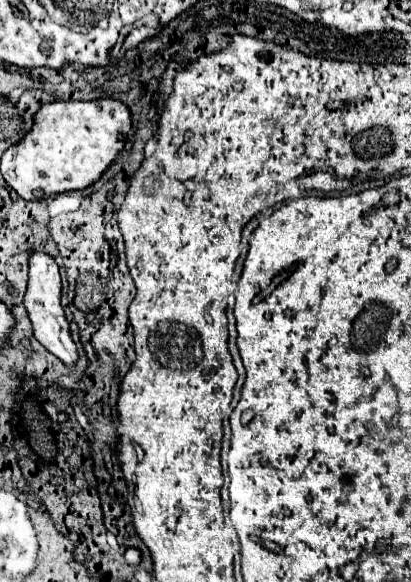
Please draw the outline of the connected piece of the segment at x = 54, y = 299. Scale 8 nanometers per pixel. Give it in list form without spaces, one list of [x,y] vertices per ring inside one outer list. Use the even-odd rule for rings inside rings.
[[[33,252],[31,260],[29,260],[29,286],[27,286],[27,294],[25,294],[25,308],[27,308],[29,318],[33,322],[35,338],[39,338],[39,342],[51,354],[55,354],[65,366],[73,368],[79,360],[79,354],[77,354],[77,346],[71,338],[71,330],[69,330],[69,322],[67,322],[65,312],[63,312],[63,306],[61,306],[59,268],[49,254]]]

